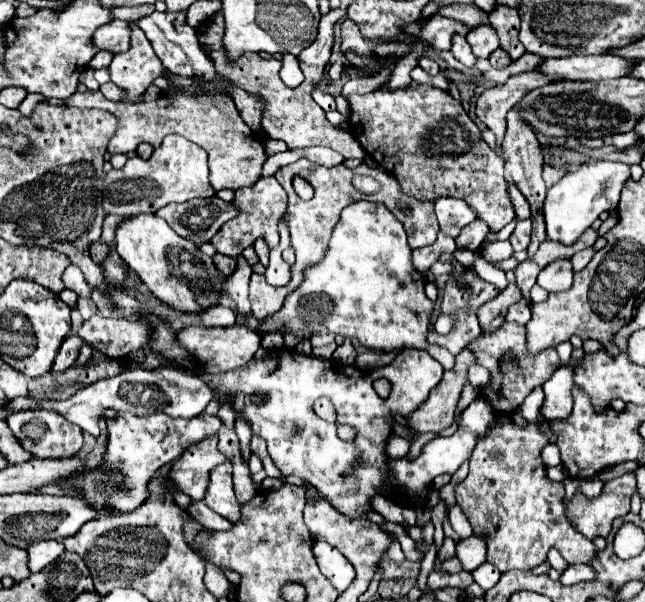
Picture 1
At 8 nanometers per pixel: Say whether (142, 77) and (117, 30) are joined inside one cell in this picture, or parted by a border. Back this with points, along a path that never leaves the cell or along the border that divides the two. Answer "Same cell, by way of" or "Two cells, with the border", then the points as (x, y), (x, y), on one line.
Two cells, with the border (113, 54), (126, 52), (128, 51), (128, 49), (130, 49), (132, 40), (131, 22)

